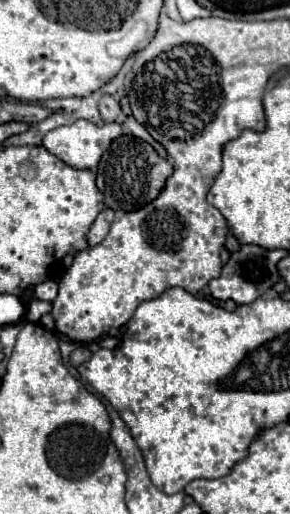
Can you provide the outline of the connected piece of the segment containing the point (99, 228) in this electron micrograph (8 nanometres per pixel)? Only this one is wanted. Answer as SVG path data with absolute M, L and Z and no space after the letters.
M106 207L104 211L100 211L100 213L98 213L98 217L96 217L96 221L92 223L90 233L88 233L88 243L90 243L92 247L94 247L94 245L98 245L98 243L106 237L106 233L110 231L112 221L114 221L114 209Z

